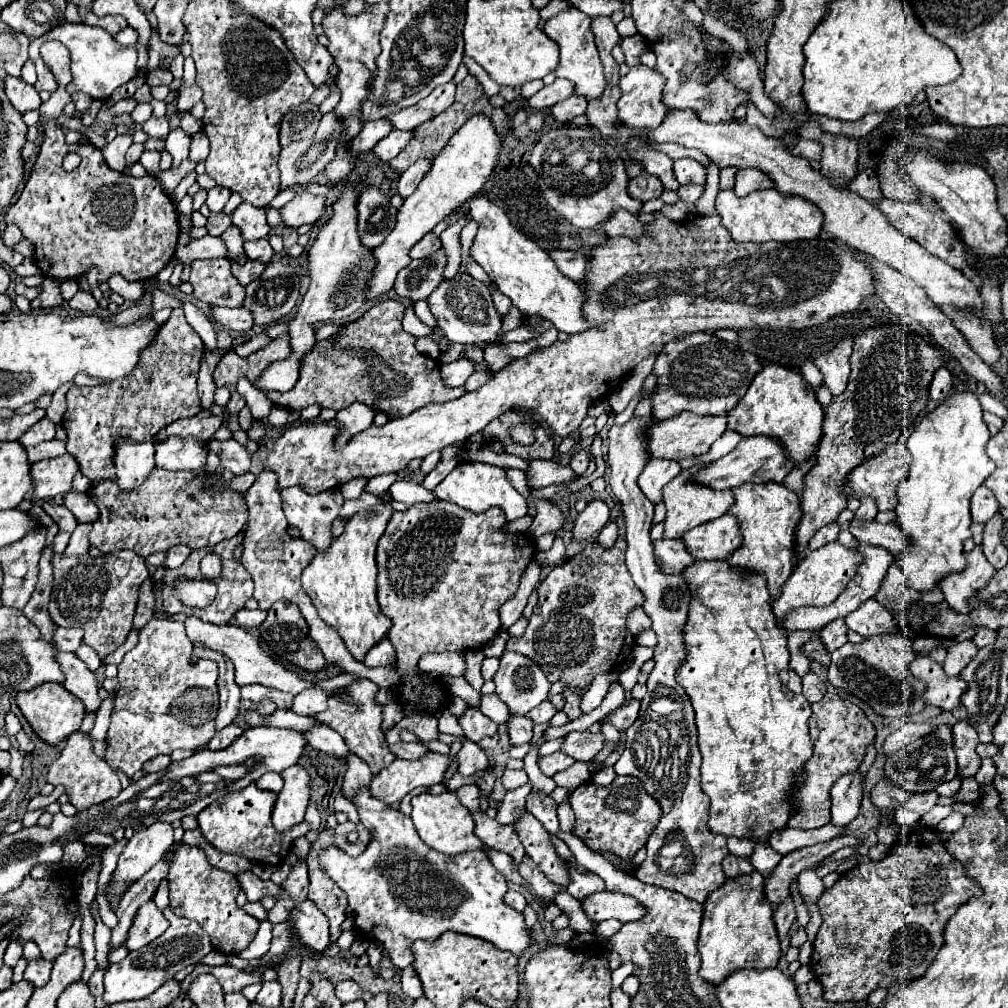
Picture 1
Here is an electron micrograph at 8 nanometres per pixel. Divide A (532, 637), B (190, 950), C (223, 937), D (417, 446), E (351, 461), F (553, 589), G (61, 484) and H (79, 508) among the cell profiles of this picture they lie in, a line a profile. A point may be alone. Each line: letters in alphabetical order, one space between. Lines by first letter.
A F
B
C
D E
G
H

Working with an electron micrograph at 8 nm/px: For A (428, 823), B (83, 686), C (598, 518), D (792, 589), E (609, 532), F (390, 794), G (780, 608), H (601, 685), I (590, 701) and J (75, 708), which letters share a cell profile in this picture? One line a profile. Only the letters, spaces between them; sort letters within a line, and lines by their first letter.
A
B
C
D G
E
F
H I
J

